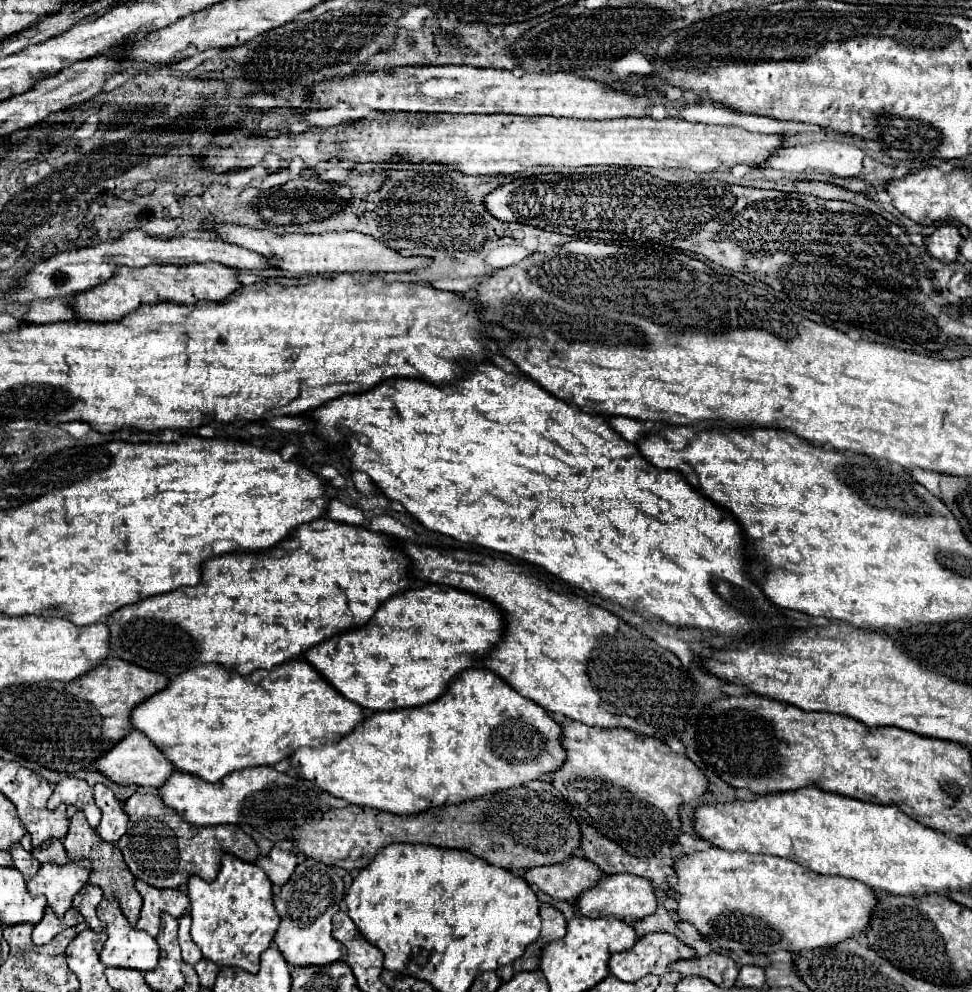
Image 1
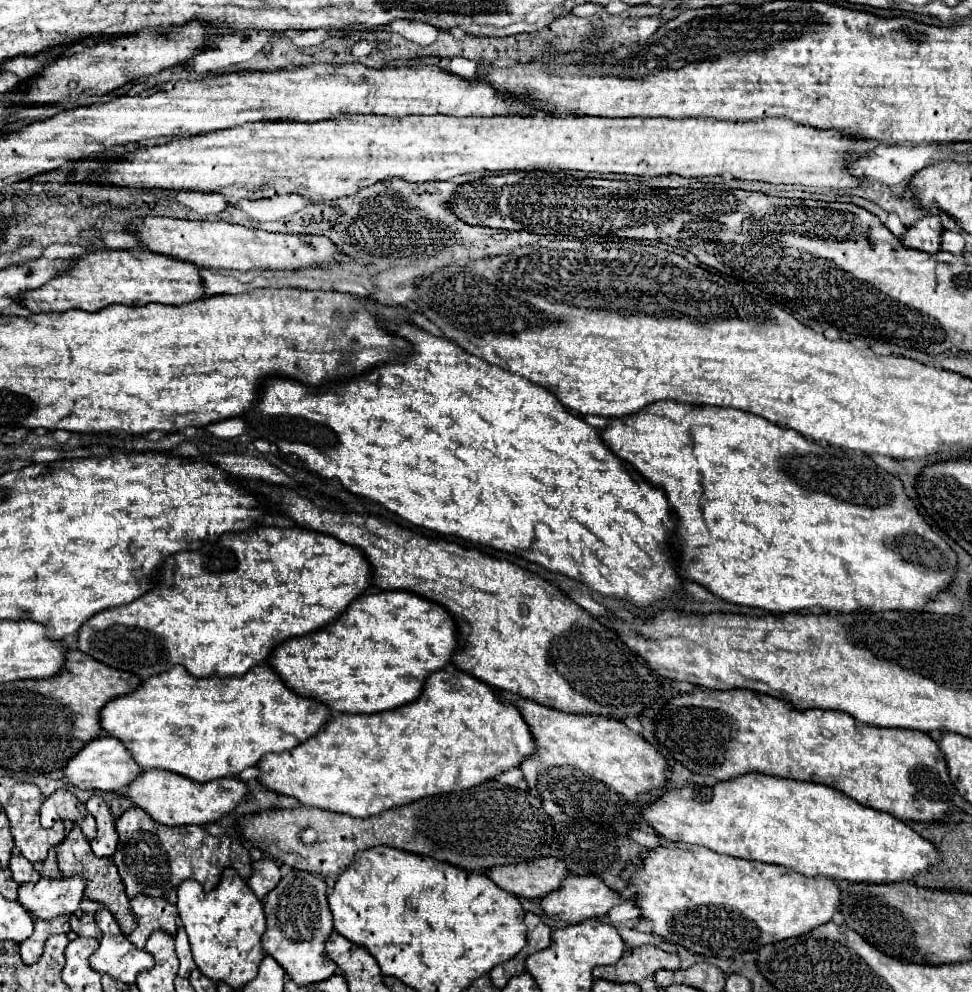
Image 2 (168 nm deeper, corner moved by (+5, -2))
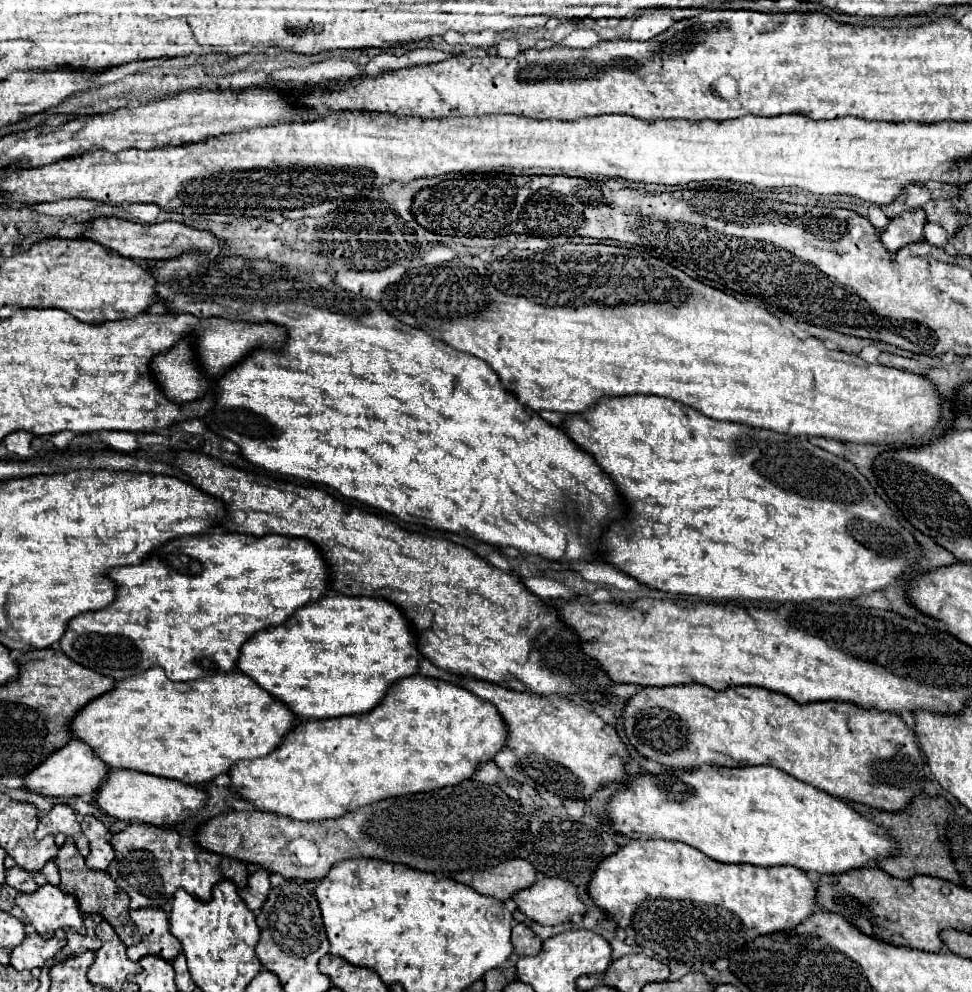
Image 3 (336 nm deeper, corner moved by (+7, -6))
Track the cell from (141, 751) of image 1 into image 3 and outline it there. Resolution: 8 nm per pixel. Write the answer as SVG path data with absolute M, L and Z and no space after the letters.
M70 739L58 753L52 753L38 769L32 769L24 777L24 789L48 795L48 797L76 797L76 795L92 795L106 779L108 767L90 751L88 745L84 745L78 739Z

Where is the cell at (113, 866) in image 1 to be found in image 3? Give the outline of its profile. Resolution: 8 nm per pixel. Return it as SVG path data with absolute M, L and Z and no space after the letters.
M68 839L56 857L56 865L60 869L60 889L66 891L68 895L74 895L80 905L82 917L88 917L90 913L102 915L118 933L118 937L130 947L142 941L140 933L136 933L136 925L130 921L130 907L128 907L128 895L112 881L112 877L106 871L92 871L86 867L84 857L78 853L76 845L72 839Z

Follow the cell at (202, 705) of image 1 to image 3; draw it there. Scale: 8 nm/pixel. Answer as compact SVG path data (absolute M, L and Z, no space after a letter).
M150 667L142 675L118 681L114 689L84 705L70 723L70 733L86 743L108 767L132 769L196 785L208 783L220 773L228 773L238 759L258 759L268 755L282 743L282 737L296 725L296 721L298 717L284 703L254 685L254 681L240 671L174 683L164 675L162 667Z

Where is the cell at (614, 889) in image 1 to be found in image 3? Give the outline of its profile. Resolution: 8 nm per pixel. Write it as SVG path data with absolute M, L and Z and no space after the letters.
M558 877L534 881L534 885L520 889L512 901L528 919L540 925L560 925L570 921L572 915L582 915L586 911L574 885Z

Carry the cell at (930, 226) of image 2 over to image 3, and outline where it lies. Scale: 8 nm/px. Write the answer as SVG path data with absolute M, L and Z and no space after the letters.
M922 209L904 211L898 217L890 219L884 233L880 231L880 239L890 251L898 251L908 243L922 241L922 227L926 223L926 215Z

